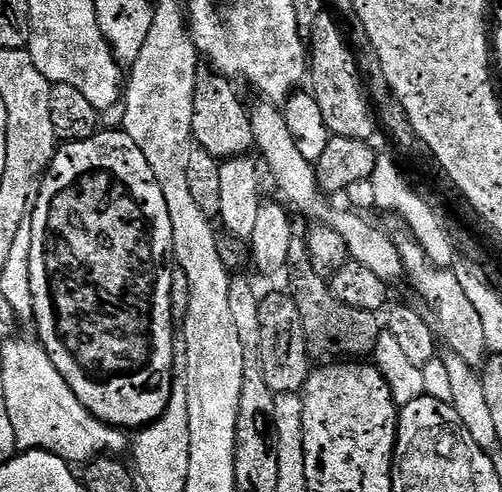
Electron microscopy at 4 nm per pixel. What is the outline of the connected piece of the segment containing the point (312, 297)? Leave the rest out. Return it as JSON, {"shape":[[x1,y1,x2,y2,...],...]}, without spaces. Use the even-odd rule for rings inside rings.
{"shape":[[295,232,291,238,286,273,290,278,289,290,294,296,304,328,307,351,310,357,329,356,341,348,345,354,359,354,361,358,374,355,377,342,385,332,383,322,389,322,389,308,380,310,379,316,373,316,371,310,349,306,337,300,332,294,330,283,317,275,306,237]]}

